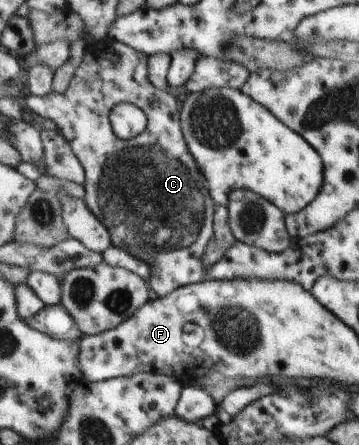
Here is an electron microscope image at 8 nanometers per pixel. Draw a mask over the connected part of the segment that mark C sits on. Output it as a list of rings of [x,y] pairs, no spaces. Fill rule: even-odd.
[[[107,36],[105,39],[93,41],[91,44],[86,45],[83,60],[76,68],[74,76],[72,76],[65,92],[58,93],[54,91],[52,94],[48,94],[48,96],[29,94],[26,100],[26,106],[45,119],[54,120],[58,127],[57,130],[66,138],[66,142],[70,142],[72,152],[76,154],[76,158],[80,160],[80,164],[82,164],[82,168],[85,170],[85,181],[83,184],[85,197],[83,200],[87,202],[87,206],[91,212],[110,230],[112,245],[129,252],[136,258],[140,258],[140,260],[143,260],[150,266],[148,284],[151,284],[152,292],[156,292],[158,297],[164,297],[170,295],[177,288],[187,287],[190,284],[199,283],[202,280],[210,278],[207,266],[203,263],[202,254],[204,254],[204,250],[207,248],[208,241],[212,239],[212,219],[216,204],[212,200],[210,190],[207,188],[206,177],[203,175],[203,171],[199,168],[198,162],[195,160],[195,156],[187,144],[183,126],[178,122],[178,106],[176,106],[176,100],[174,100],[174,96],[168,94],[168,89],[156,90],[152,86],[150,76],[148,75],[149,61],[150,58],[146,53],[138,52],[131,46],[117,41],[115,37]],[[122,103],[130,103],[141,108],[147,116],[146,130],[130,140],[117,137],[110,120],[111,112]]]

